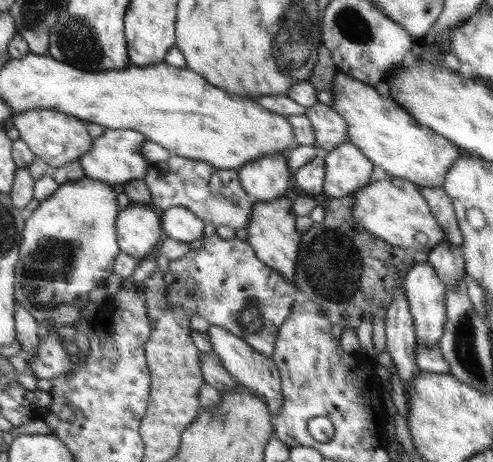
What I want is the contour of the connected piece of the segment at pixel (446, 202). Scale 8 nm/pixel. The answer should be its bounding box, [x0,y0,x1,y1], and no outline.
[420,188,462,247]

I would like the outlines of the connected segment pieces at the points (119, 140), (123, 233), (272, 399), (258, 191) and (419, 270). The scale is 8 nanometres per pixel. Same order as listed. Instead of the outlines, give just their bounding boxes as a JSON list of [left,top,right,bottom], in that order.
[[78,128,149,184],[117,204,164,261],[208,325,282,424],[238,154,290,201],[404,262,446,347]]

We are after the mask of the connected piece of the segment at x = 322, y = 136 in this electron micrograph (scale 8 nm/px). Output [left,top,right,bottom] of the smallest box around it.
[305,103,348,153]

